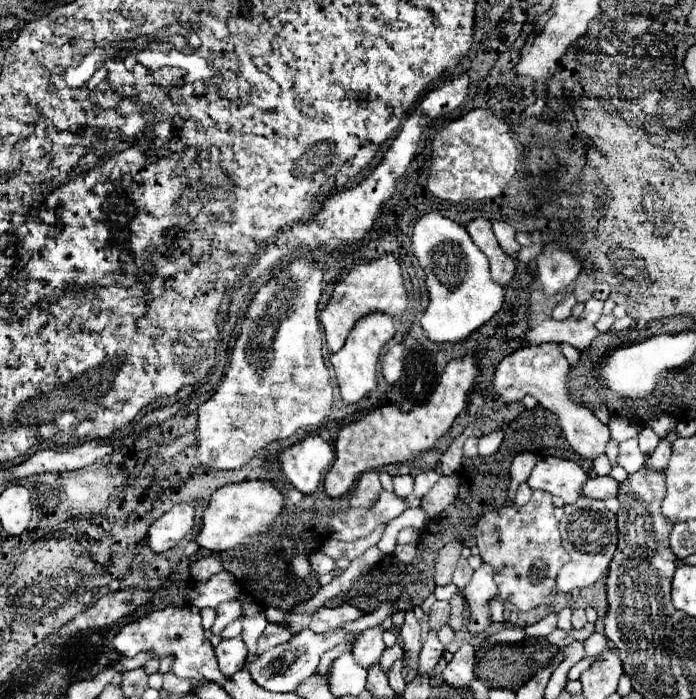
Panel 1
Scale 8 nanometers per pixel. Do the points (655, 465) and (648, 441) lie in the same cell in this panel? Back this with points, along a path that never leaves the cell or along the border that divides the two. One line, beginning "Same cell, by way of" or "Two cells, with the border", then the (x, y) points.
Two cells, with the border (647, 456), (650, 456), (656, 450), (656, 447), (658, 446), (658, 443), (660, 443), (661, 439)

